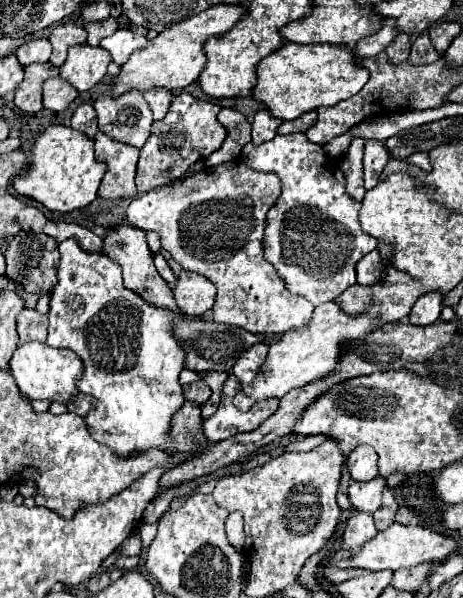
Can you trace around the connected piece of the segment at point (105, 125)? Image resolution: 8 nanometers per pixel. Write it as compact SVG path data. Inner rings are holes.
M127 90L121 96L103 94L95 100L99 130L111 138L141 148L151 134L153 116L139 90Z

